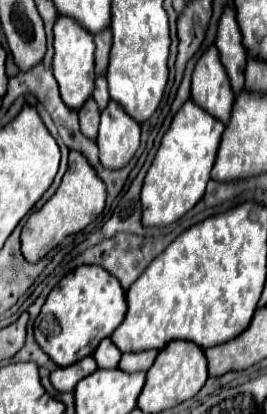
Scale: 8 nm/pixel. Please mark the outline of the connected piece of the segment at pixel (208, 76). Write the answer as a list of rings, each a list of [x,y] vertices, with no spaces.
[[[210,47],[196,63],[192,75],[192,101],[224,125],[228,125],[234,105],[234,93],[230,89],[228,75],[218,59],[216,47]]]

